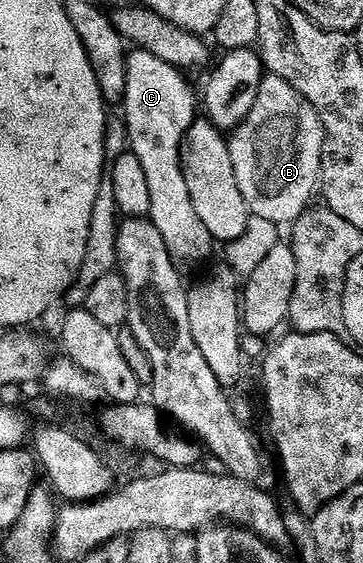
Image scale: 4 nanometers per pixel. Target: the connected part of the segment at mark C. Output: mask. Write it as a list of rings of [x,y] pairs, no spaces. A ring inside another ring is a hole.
[[[132,50],[127,63],[128,85],[121,109],[130,150],[137,161],[141,161],[149,180],[149,218],[157,225],[161,237],[165,237],[165,249],[169,249],[169,257],[180,272],[195,271],[217,248],[217,241],[209,229],[205,229],[201,217],[197,217],[197,209],[193,209],[193,197],[189,197],[189,185],[185,185],[181,161],[183,138],[197,118],[195,91],[187,84],[188,76],[184,72],[169,65],[169,61],[161,61],[161,57],[153,57],[153,53]]]

